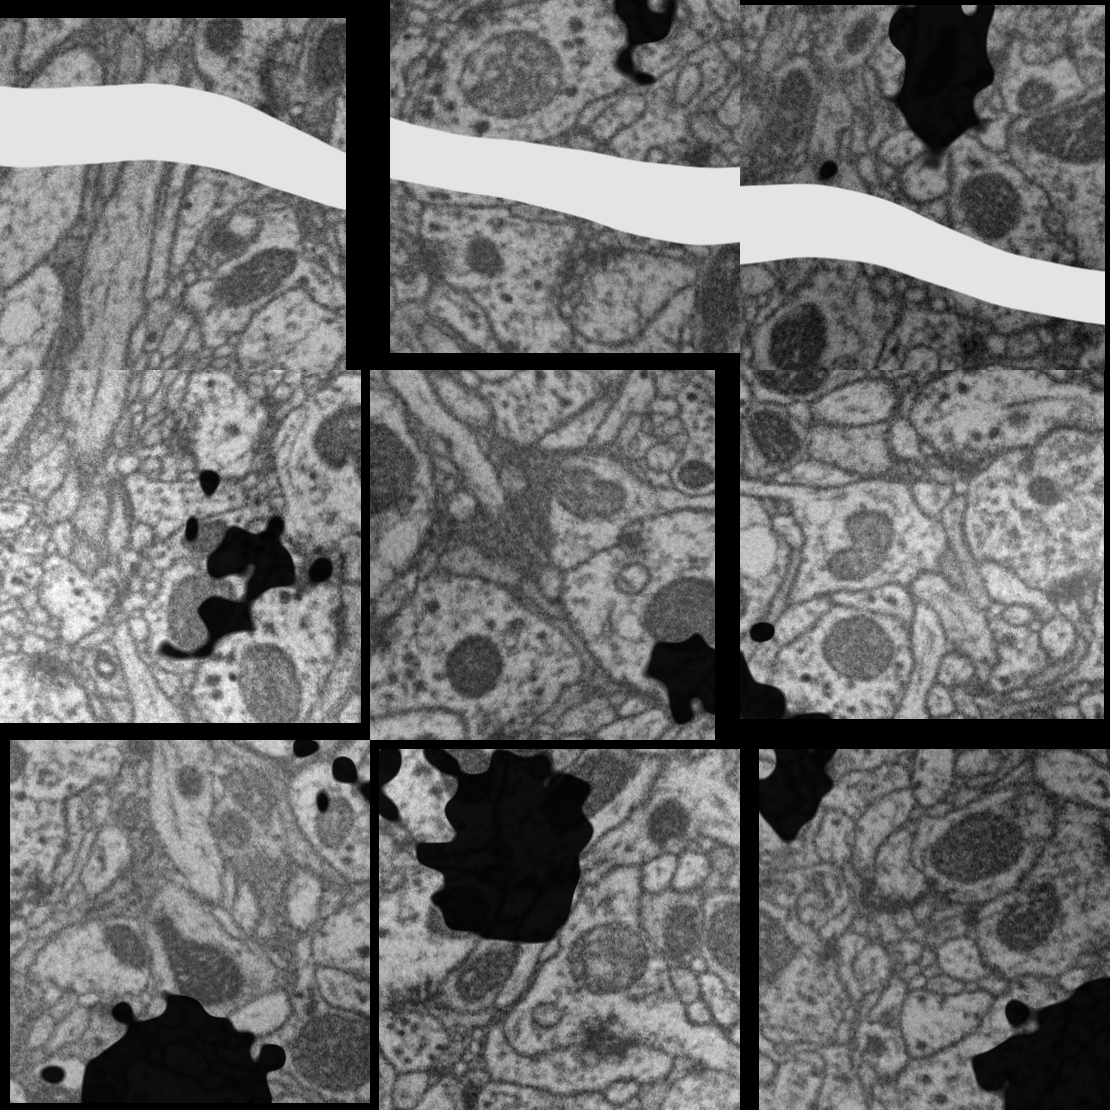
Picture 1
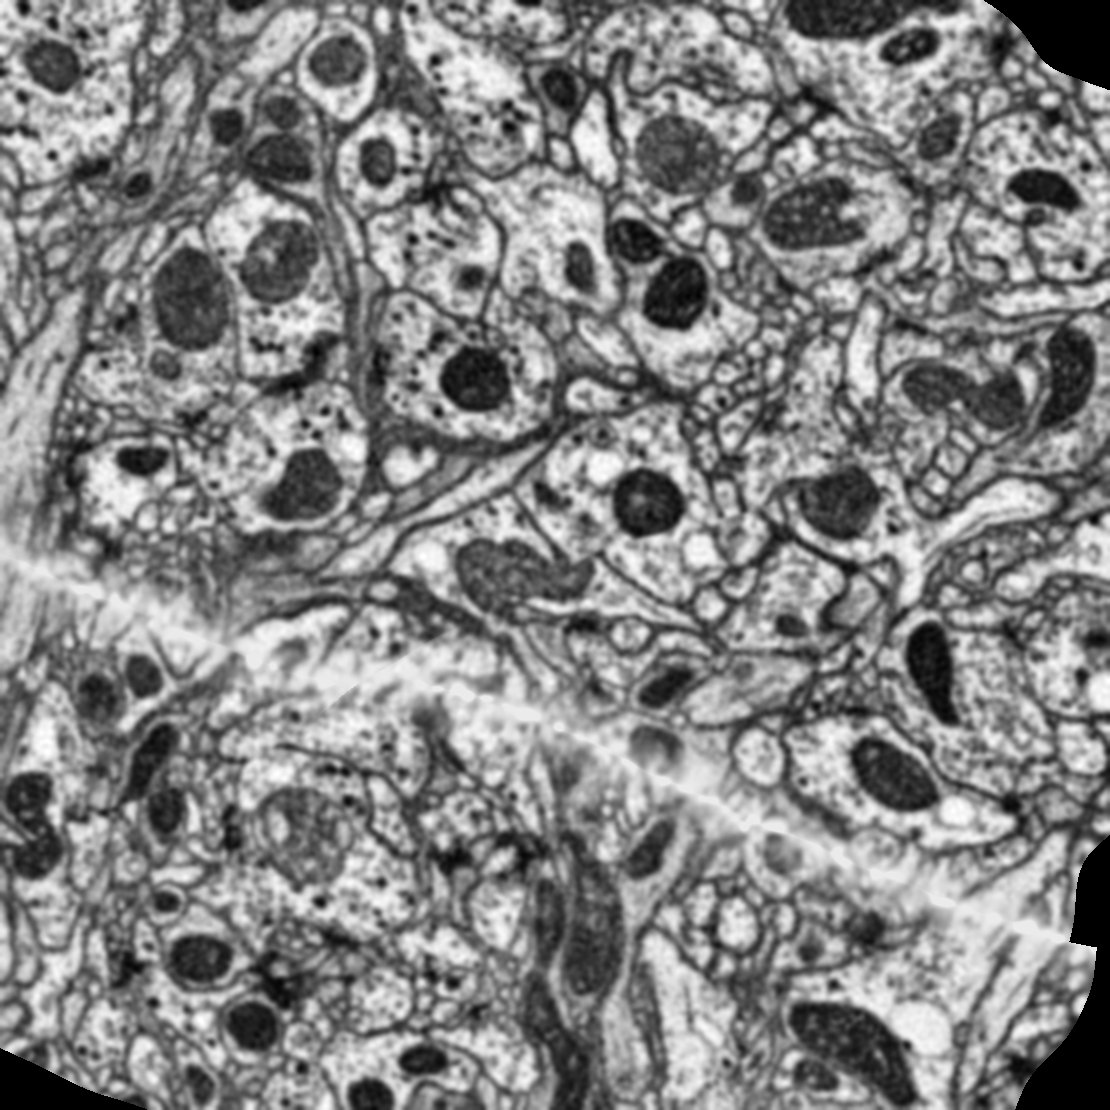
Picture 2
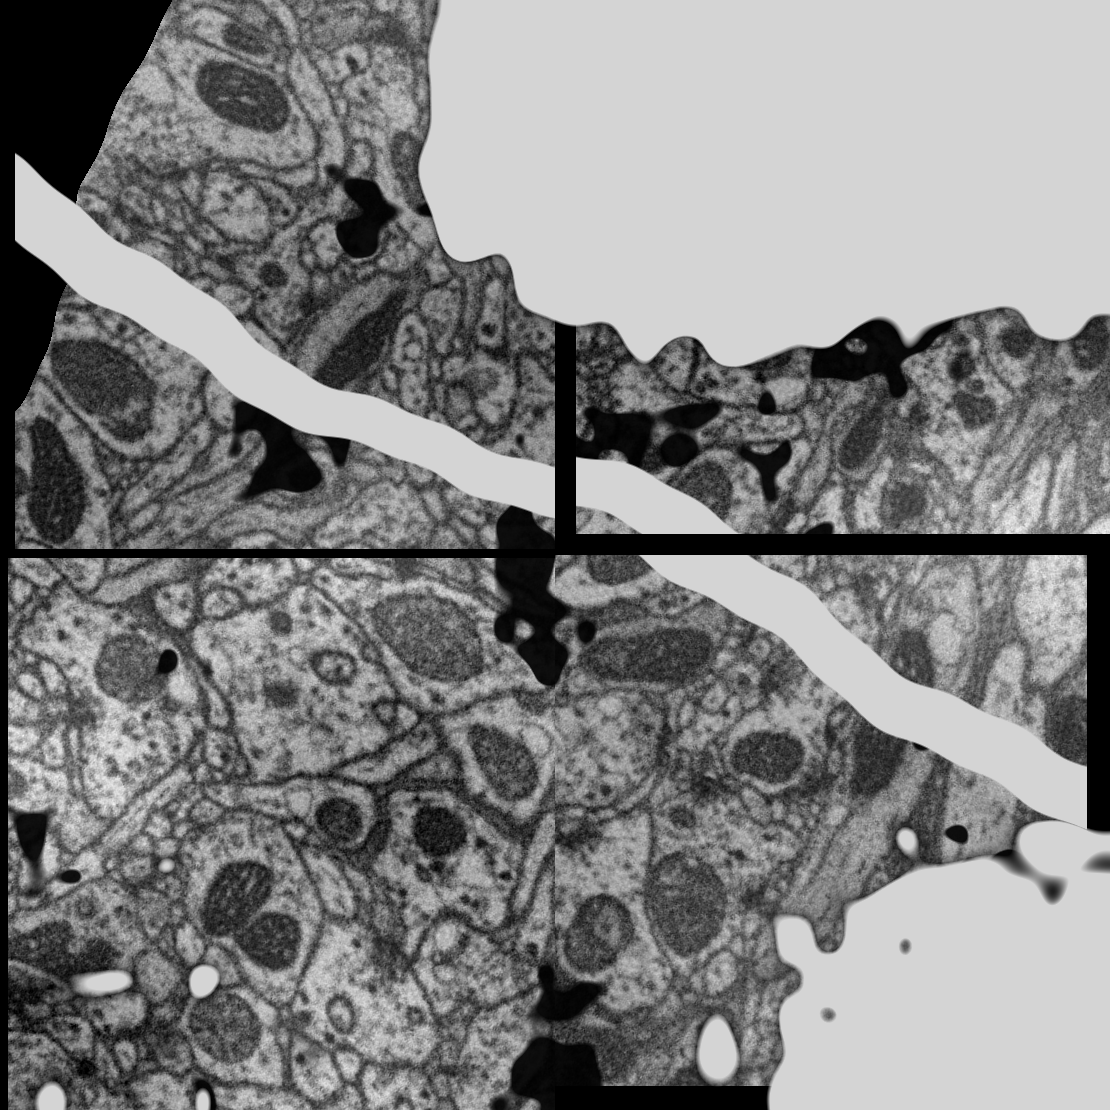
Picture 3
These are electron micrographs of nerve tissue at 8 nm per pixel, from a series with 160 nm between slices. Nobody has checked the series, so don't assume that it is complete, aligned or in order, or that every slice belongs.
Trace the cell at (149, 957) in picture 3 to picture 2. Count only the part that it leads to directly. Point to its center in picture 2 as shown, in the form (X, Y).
(734, 206)

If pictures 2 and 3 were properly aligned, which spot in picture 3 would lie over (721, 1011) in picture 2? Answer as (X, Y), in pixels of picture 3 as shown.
(348, 129)

